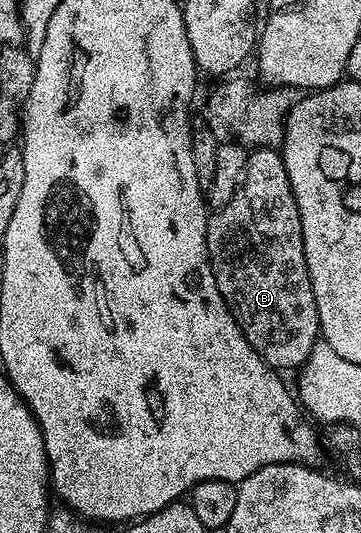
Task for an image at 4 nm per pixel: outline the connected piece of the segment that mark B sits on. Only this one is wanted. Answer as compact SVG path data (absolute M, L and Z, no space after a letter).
M271 148L248 151L242 184L225 207L210 213L207 222L207 258L215 275L217 290L221 290L221 298L227 303L227 309L233 314L249 346L253 346L253 350L257 350L260 358L271 368L302 368L313 346L321 339L317 298L313 298L313 286L305 266L297 202L289 186L289 174L285 174L285 162L276 149L275 152Z

